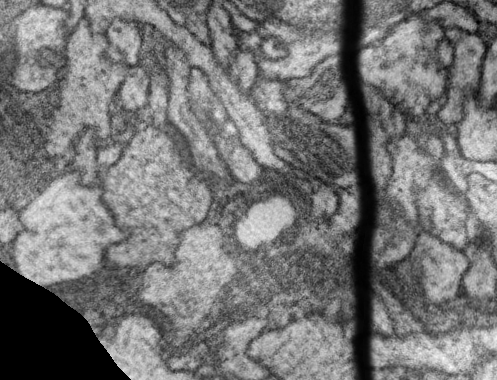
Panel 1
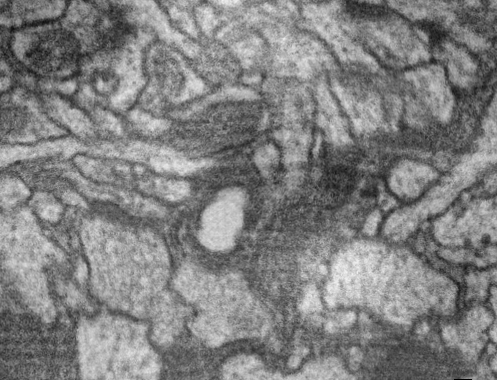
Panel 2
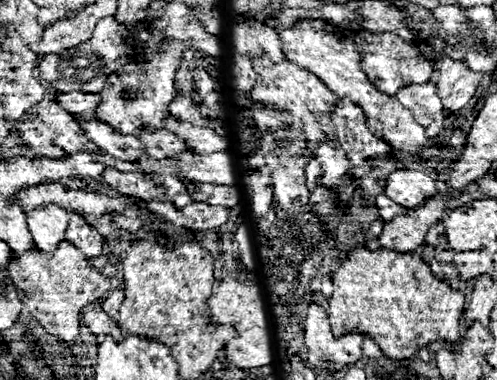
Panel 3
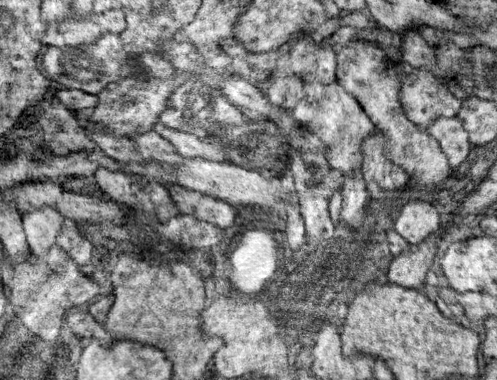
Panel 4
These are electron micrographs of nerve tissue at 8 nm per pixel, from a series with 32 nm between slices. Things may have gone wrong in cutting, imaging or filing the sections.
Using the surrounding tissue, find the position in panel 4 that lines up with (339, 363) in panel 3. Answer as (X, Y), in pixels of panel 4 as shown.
(346, 378)

